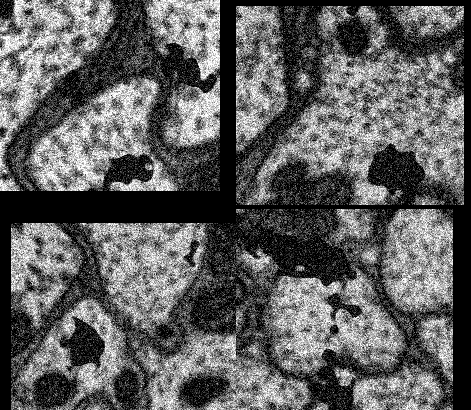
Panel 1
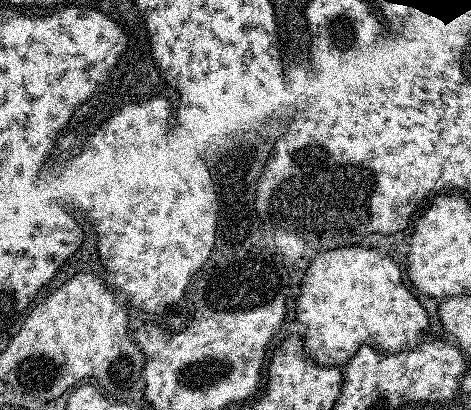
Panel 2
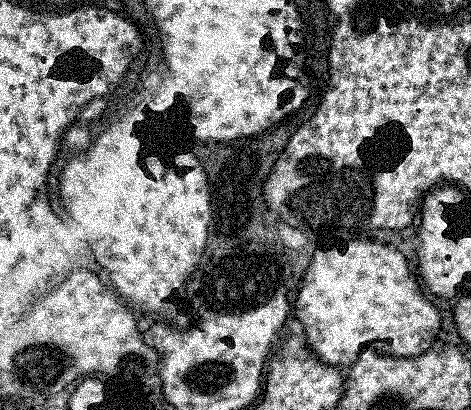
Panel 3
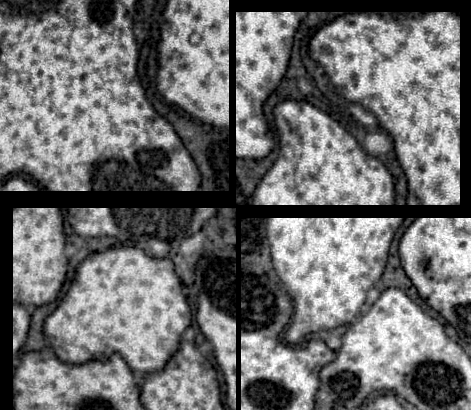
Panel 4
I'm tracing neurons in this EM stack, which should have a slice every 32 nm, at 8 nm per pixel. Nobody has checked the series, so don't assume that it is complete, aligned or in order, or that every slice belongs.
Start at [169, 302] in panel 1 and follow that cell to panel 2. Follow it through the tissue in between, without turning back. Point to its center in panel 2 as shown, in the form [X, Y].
[156, 200]

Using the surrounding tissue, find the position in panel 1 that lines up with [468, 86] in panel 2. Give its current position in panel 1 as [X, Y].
[457, 92]

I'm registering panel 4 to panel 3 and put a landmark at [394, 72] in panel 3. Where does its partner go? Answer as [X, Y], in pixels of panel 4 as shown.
[73, 64]

